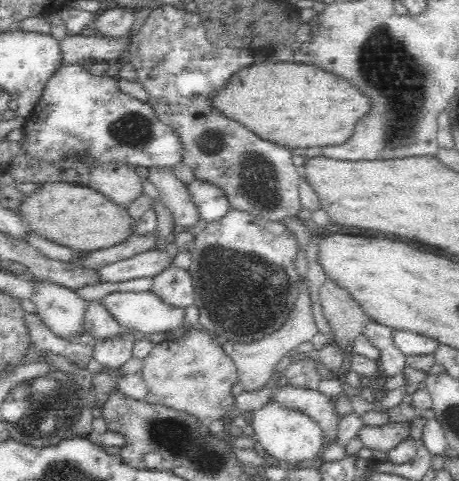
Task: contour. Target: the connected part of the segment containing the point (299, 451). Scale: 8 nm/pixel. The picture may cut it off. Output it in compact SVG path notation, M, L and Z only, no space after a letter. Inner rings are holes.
M278 399L267 400L255 410L252 426L252 438L263 454L271 454L278 460L292 464L317 463L320 450L325 445L325 436L321 426L304 411L294 405L288 405Z

